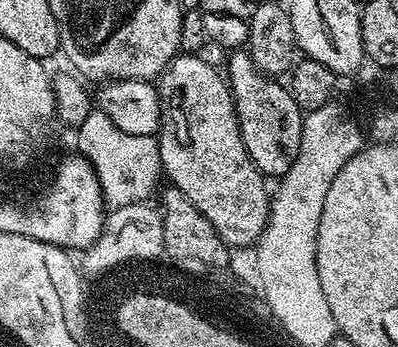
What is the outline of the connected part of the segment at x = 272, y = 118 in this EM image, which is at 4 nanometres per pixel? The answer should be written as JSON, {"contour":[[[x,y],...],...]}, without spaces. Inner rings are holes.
{"contour":[[[236,49],[227,56],[226,78],[236,102],[236,116],[246,145],[246,153],[265,177],[282,177],[294,165],[302,145],[305,112],[294,101],[291,90],[283,82],[256,68],[247,50]],[[228,69],[228,71],[227,71]]]}

